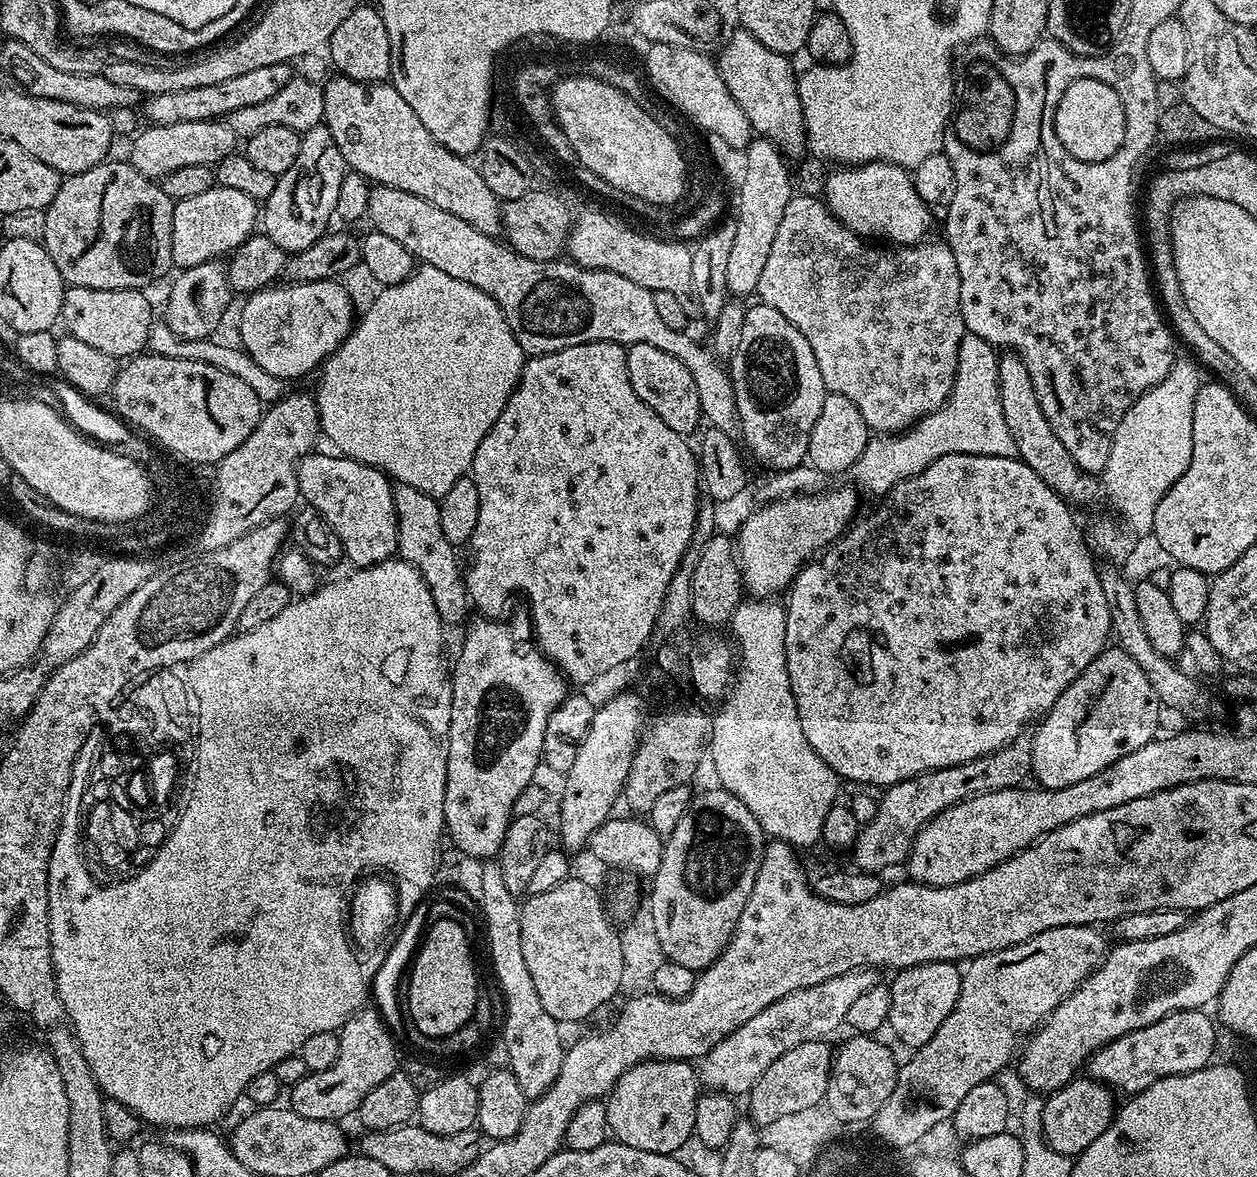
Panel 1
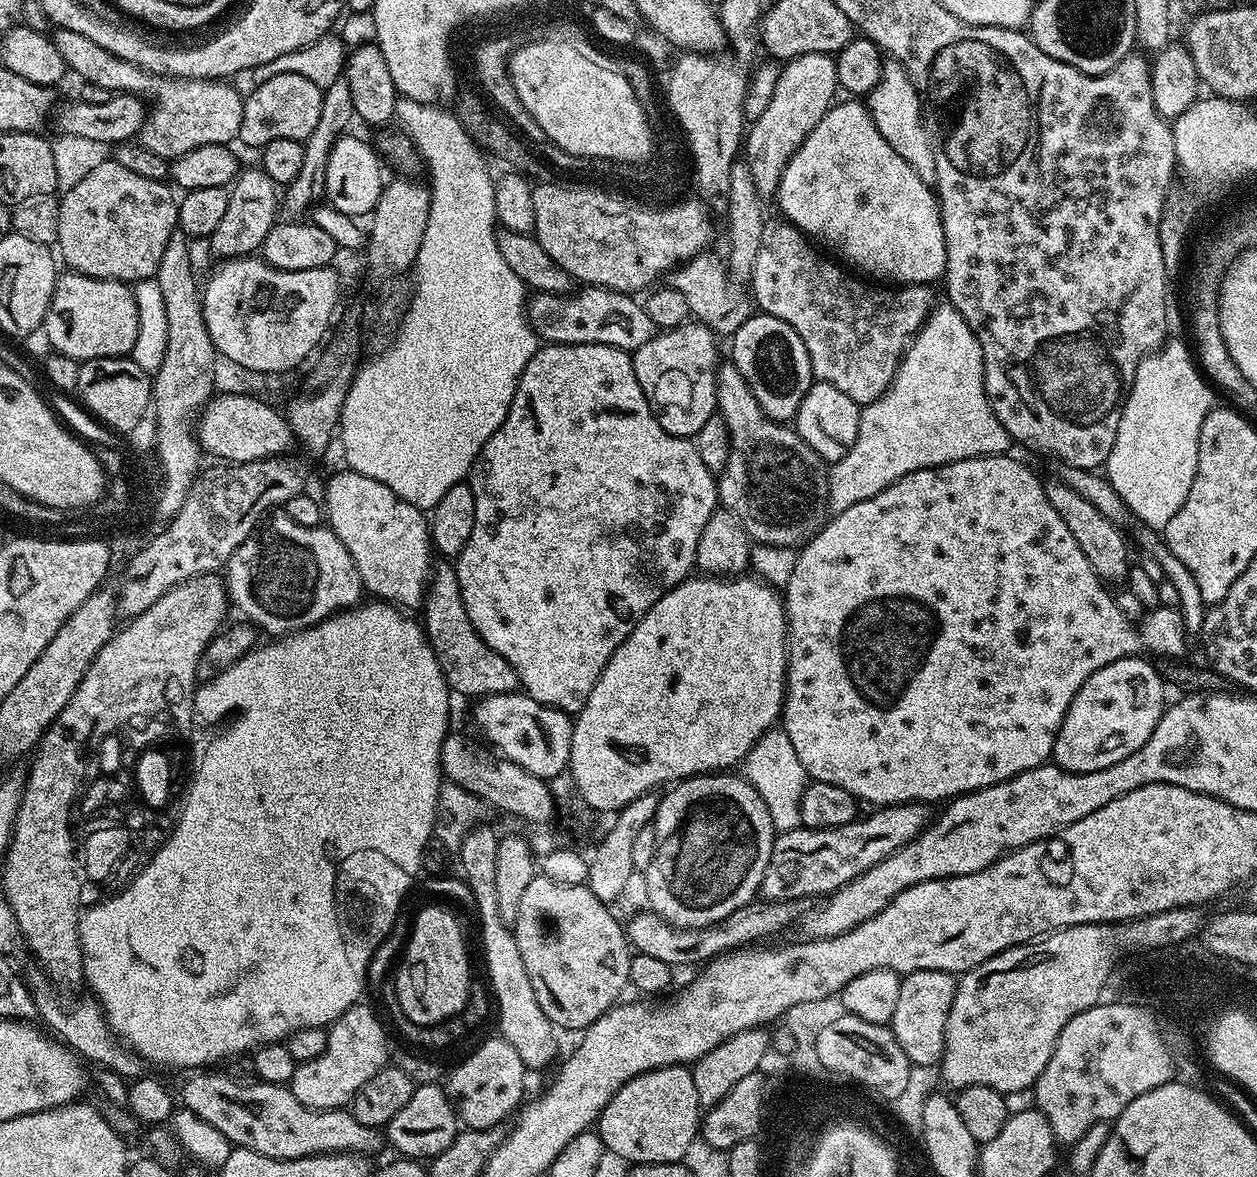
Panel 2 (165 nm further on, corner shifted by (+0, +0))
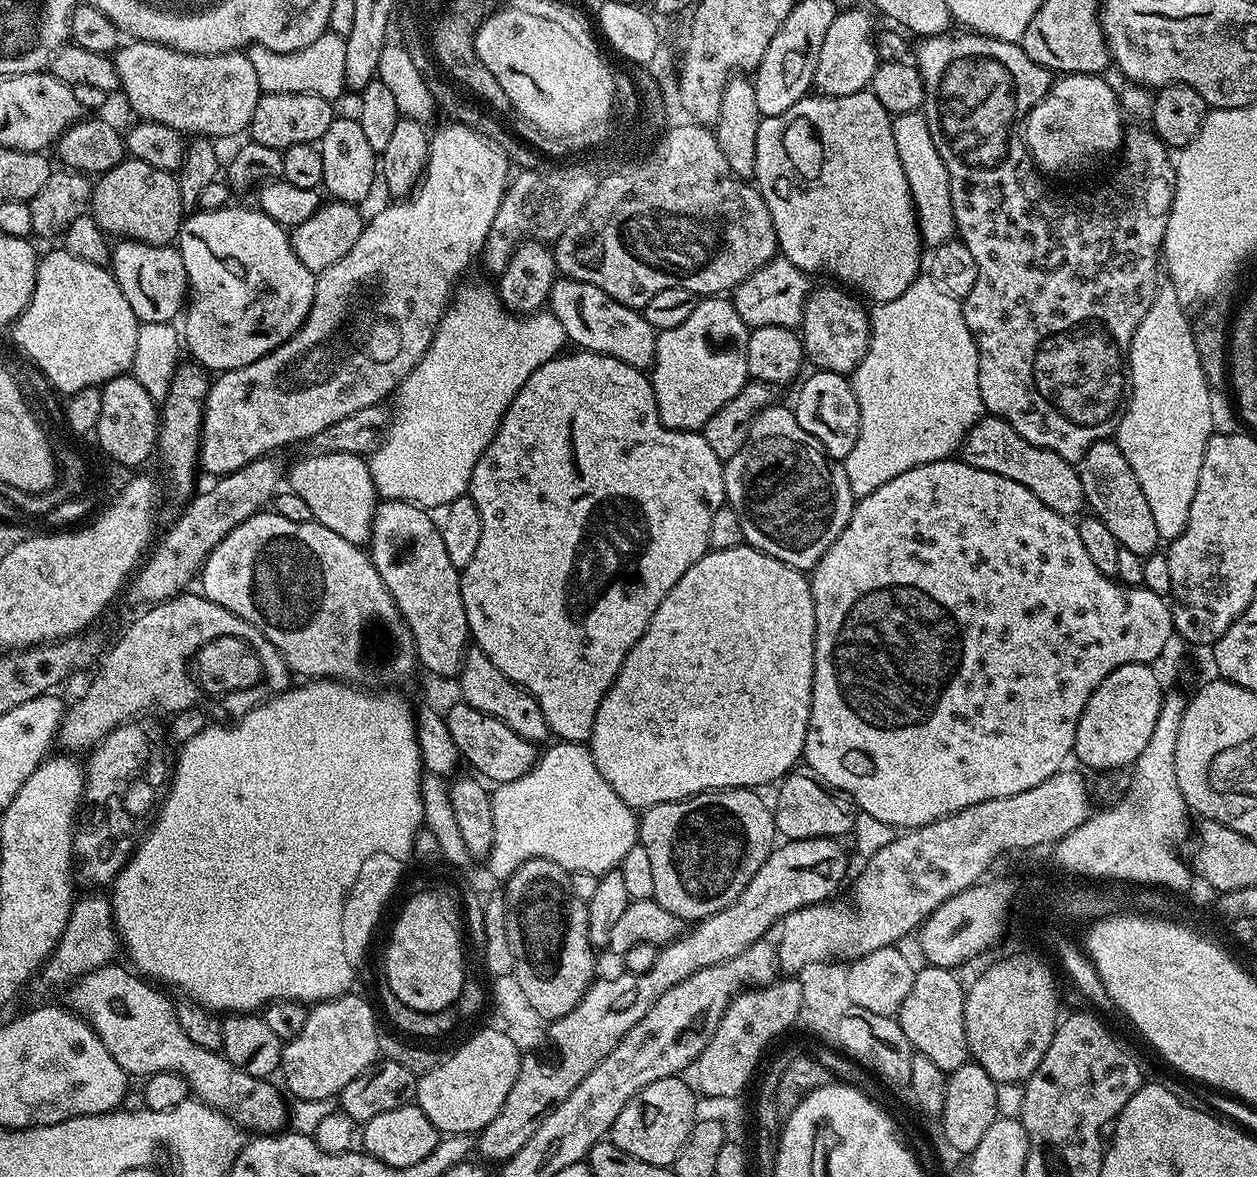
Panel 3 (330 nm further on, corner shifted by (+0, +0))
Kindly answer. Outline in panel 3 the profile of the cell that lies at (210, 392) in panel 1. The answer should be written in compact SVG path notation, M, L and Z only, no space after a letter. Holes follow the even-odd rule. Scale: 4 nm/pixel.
M313 452L313 456L294 461L292 468L290 464L286 472L287 487L306 501L316 523L334 530L346 542L367 545L372 538L372 519L378 503L367 459L358 452Z

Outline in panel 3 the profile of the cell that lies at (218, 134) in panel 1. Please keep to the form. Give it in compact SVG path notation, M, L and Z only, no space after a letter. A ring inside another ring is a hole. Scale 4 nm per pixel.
M132 40L115 50L114 63L120 79L119 91L124 92L140 120L153 120L196 138L247 133L254 118L254 106L258 106L262 94L254 66L250 66L250 58L240 50L203 56Z

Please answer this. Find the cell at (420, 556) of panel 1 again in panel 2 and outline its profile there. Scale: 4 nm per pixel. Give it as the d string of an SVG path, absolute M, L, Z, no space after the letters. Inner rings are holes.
M448 562L435 565L428 581L422 605L422 627L428 637L430 646L438 658L438 666L446 678L449 689L460 696L497 696L503 692L514 692L520 688L520 680L516 671L474 630L474 622L470 622L470 614L466 614L466 602L462 602L462 594L458 586L458 574L455 567Z

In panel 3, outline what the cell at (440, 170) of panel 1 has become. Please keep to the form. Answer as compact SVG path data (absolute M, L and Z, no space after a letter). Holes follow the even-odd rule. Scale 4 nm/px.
M557 278L548 295L547 307L554 318L562 322L562 330L566 330L569 341L577 349L613 356L641 370L651 365L656 353L657 329L646 322L643 311L622 306L622 302L610 298L606 290L598 290L598 286L590 286L590 282Z

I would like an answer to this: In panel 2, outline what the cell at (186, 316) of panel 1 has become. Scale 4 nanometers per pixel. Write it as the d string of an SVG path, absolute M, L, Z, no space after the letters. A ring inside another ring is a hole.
M259 166L241 167L228 188L226 215L222 217L222 222L218 222L210 237L213 254L216 258L235 258L259 253L266 242L266 234L270 234L270 230L278 223L276 211L280 212L281 208L282 196L274 178L270 178L270 174L266 174L266 170Z

